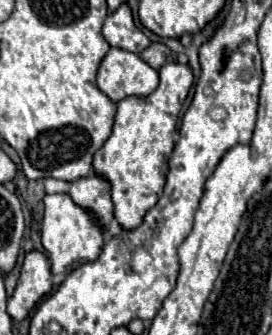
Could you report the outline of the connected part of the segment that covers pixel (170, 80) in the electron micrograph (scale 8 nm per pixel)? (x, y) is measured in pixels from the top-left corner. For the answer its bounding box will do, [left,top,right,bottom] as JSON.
[95,62,193,230]

